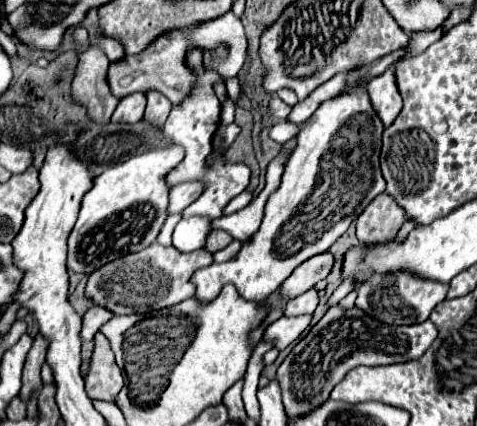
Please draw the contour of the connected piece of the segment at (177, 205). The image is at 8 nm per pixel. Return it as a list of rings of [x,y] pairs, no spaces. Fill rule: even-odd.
[[[190,181],[184,185],[176,185],[170,189],[170,203],[168,203],[168,215],[178,215],[182,213],[184,207],[188,207],[192,201],[196,201],[196,197],[200,197],[204,187],[200,187],[200,183]]]

